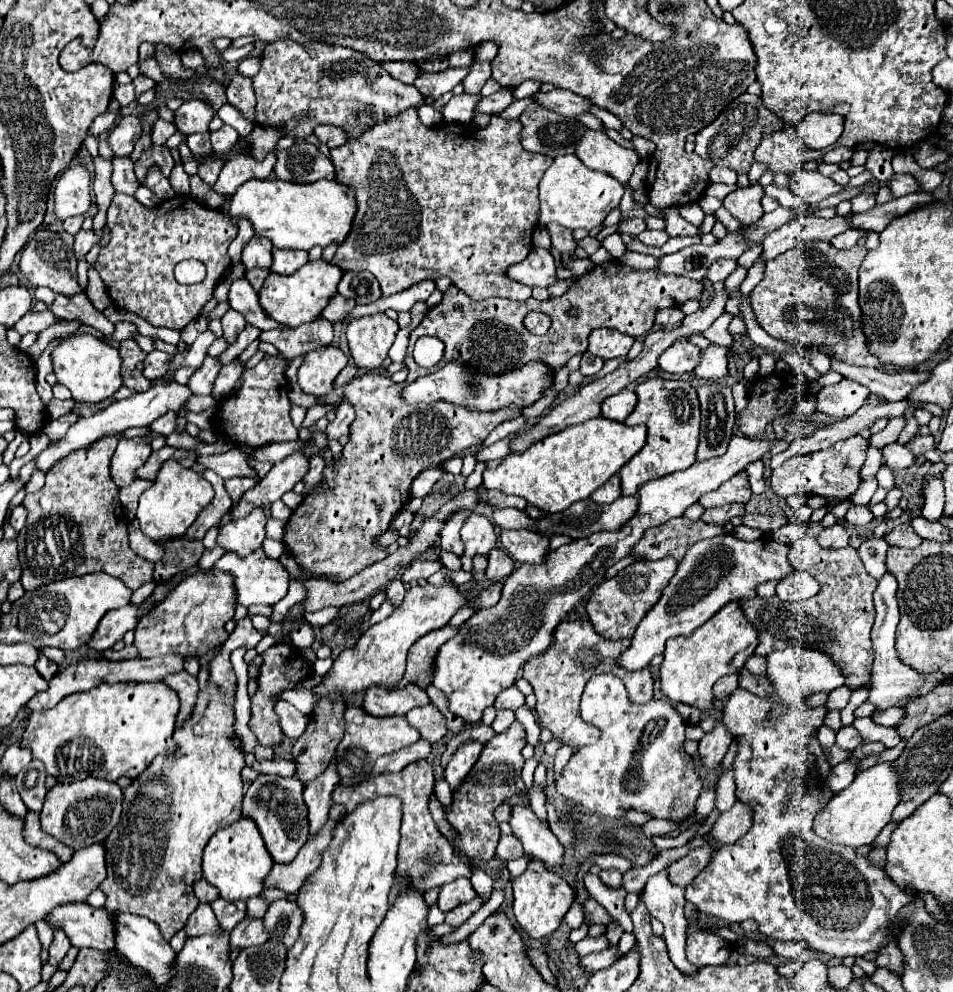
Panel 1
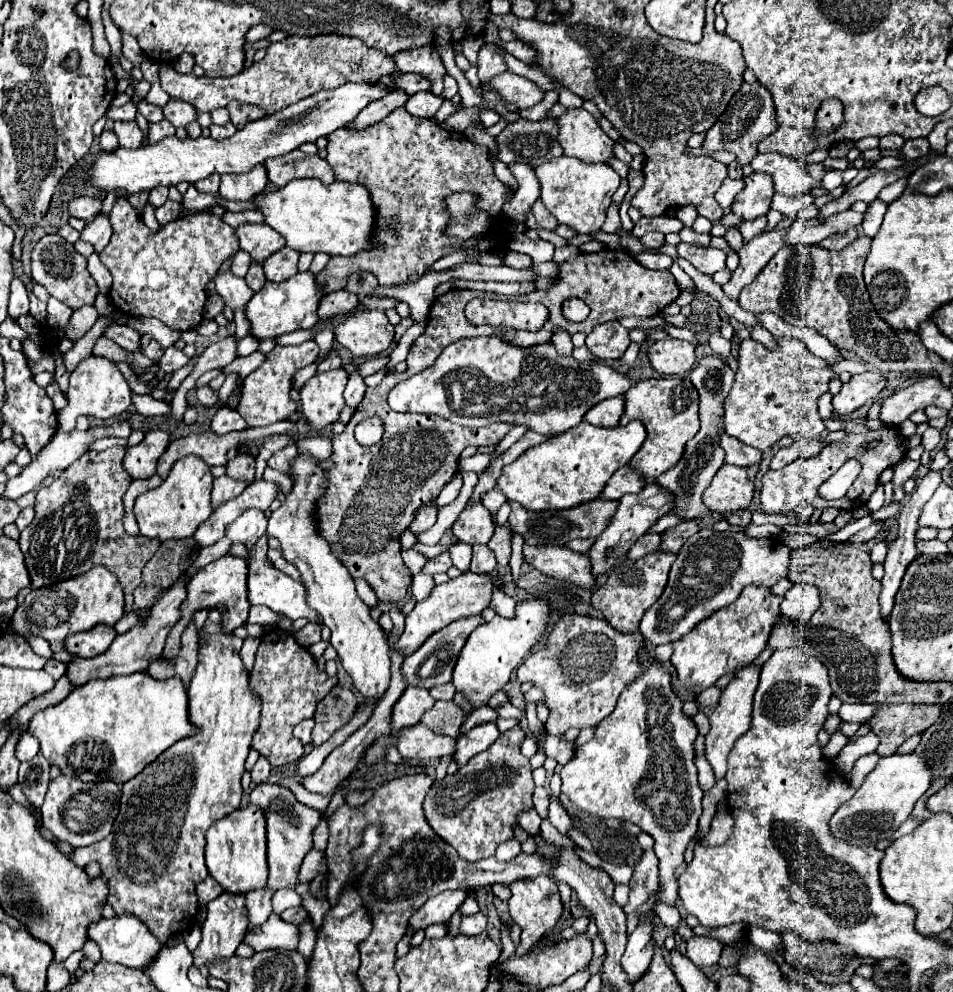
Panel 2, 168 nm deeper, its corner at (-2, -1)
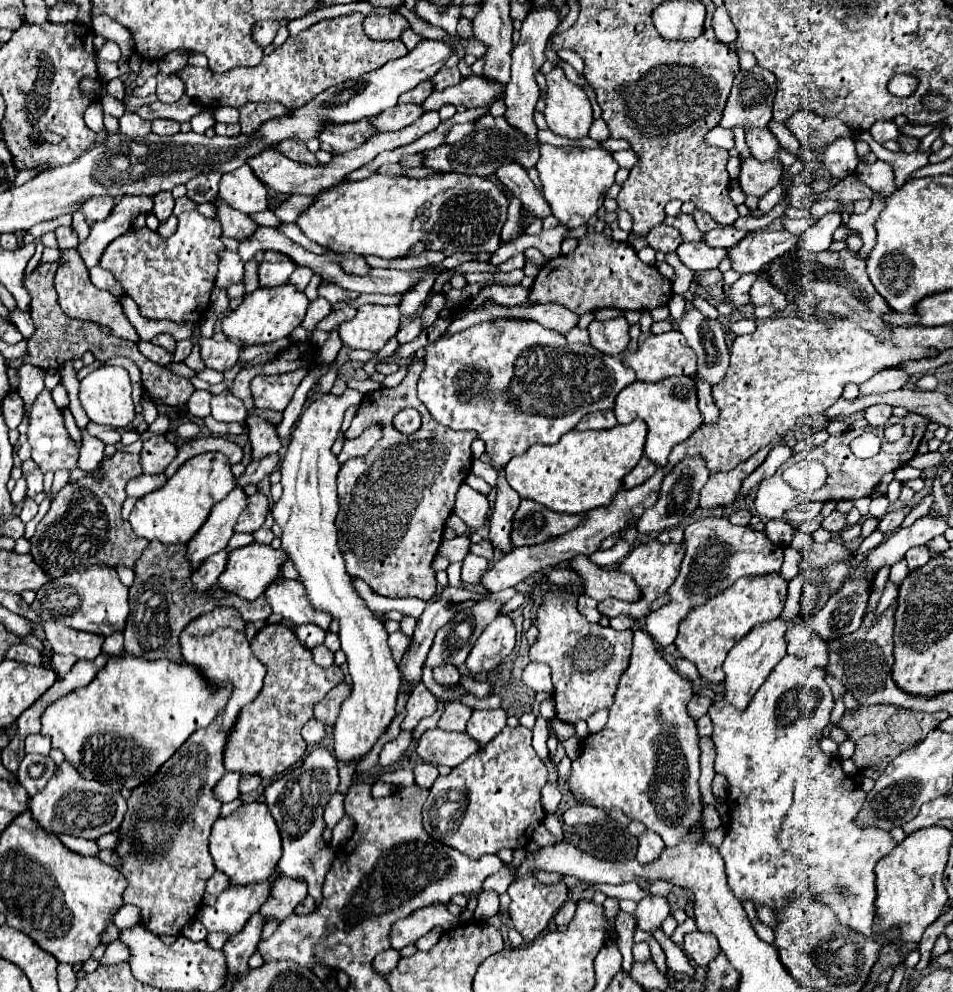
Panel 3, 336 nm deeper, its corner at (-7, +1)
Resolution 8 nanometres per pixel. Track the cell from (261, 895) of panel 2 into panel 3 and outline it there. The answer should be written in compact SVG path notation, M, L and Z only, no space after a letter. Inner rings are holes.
M255 912L247 924L243 926L243 930L235 936L231 936L225 946L223 946L223 954L227 960L227 968L231 968L233 972L247 972L247 960L249 956L257 950L257 944L261 940L261 930L263 930L261 922L261 912Z

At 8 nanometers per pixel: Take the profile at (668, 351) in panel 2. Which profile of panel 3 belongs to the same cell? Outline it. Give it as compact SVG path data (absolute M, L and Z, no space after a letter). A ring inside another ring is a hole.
M679 330L665 334L651 334L635 354L623 358L625 366L633 368L637 380L659 382L669 376L693 376L697 370L697 356L685 342Z

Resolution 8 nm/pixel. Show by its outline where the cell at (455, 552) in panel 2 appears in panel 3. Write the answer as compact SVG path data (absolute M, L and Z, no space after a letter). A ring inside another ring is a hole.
M467 554L463 560L463 568L461 568L461 580L467 584L477 584L485 570L487 570L485 558L475 556L475 554Z

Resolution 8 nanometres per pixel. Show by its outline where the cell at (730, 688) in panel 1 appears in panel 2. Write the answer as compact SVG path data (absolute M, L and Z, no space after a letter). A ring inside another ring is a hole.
M712 686L712 688L706 688L698 698L696 698L696 702L700 704L700 706L716 706L718 704L718 700L720 700L720 688L716 688L716 686Z

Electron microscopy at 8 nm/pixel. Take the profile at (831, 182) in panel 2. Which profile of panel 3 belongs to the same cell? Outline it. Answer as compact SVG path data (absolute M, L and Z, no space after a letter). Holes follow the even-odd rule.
M839 138L831 146L821 150L821 154L825 168L837 180L843 180L845 176L853 174L859 164L853 138Z

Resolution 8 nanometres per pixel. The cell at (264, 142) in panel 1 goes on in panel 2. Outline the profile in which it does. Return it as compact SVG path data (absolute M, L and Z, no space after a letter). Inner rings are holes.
M394 74L384 76L374 84L350 82L338 86L336 90L320 90L314 96L308 96L280 112L254 120L252 124L246 124L234 136L224 140L214 140L204 136L200 138L170 136L156 144L148 144L134 150L122 146L114 148L112 152L100 150L86 174L86 182L100 192L126 190L128 194L140 194L140 192L150 192L156 186L176 186L180 182L194 184L196 180L202 180L214 172L218 174L248 172L250 168L262 164L268 158L288 154L306 142L316 142L318 138L332 134L336 128L350 124L362 108L366 108L374 100L384 98L392 90L396 90Z

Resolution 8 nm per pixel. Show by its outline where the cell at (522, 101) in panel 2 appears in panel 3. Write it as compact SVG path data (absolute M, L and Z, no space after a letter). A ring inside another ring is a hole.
M471 74L463 78L457 86L449 86L441 92L433 92L423 108L425 110L439 110L443 104L461 104L465 108L481 108L481 106L491 106L497 100L503 100L505 86L501 82L489 80L481 74Z

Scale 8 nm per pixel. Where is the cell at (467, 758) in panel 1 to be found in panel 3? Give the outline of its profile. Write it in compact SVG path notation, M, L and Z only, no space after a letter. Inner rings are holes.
M473 710L473 716L467 722L467 734L479 742L479 746L487 746L503 728L507 714L505 710Z

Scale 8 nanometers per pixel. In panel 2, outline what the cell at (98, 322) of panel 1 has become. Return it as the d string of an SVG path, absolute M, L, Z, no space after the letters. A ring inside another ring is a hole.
M112 324L108 330L106 330L106 334L104 334L106 338L110 338L110 340L114 340L118 346L122 346L124 350L128 350L128 352L140 352L140 334L134 330L134 328L130 328L130 326L120 326L120 324Z

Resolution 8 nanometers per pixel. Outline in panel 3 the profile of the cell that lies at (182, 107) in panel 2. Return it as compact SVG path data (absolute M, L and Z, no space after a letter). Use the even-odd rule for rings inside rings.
M163 76L163 78L159 78L157 98L161 102L167 102L167 104L179 102L183 94L185 94L185 86L183 86L183 82L177 76Z

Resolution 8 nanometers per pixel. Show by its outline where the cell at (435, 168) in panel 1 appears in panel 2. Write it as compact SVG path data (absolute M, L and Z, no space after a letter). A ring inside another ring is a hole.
M396 108L396 112L364 130L352 132L350 128L338 128L328 136L326 152L336 180L368 186L378 212L374 232L378 246L358 252L352 258L332 256L326 268L316 274L316 284L324 294L342 290L348 276L358 270L370 270L380 284L416 280L416 276L422 276L438 258L456 250L458 240L442 234L450 218L444 208L444 198L452 192L476 192L480 196L480 208L498 222L498 244L504 250L506 266L528 268L532 264L528 254L510 252L504 246L508 230L502 218L502 204L508 202L514 192L494 176L486 146L472 144L458 132L442 130L432 120L410 116L406 108Z

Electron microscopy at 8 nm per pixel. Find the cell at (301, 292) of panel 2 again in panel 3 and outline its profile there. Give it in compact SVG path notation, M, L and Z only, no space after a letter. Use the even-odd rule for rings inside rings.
M293 284L277 286L277 288L257 288L253 294L245 296L241 306L229 312L223 318L223 332L237 346L243 344L267 344L279 338L287 338L297 326L301 326L305 312L309 306L309 298L305 292L297 290Z

